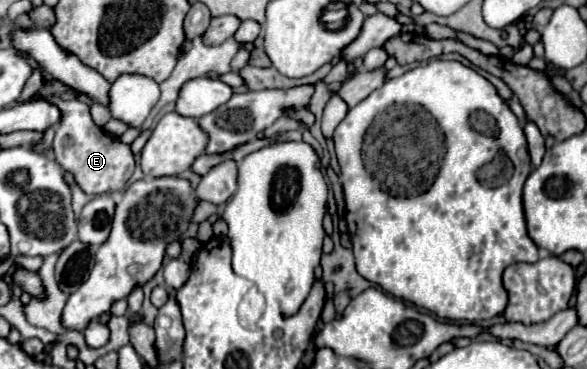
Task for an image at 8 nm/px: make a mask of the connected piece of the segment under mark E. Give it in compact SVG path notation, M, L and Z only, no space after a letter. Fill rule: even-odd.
M52 97L52 101L62 109L62 121L54 137L56 161L64 167L64 171L74 175L74 181L88 195L110 195L122 191L136 167L130 145L122 143L116 137L110 137L102 127L94 125L90 117L90 107L86 103L76 99L66 101L60 97Z

